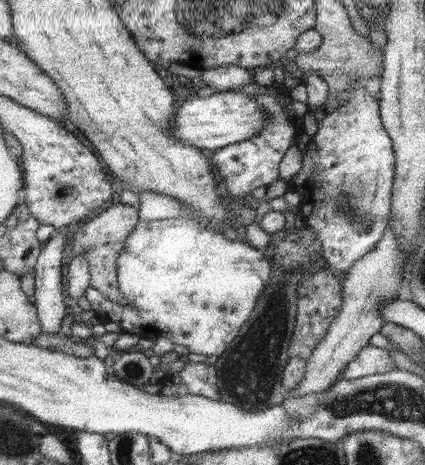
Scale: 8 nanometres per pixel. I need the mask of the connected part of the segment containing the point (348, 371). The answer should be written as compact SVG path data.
M367 345L356 357L347 362L340 378L347 382L362 381L368 375L381 375L396 369L394 363L386 350Z

